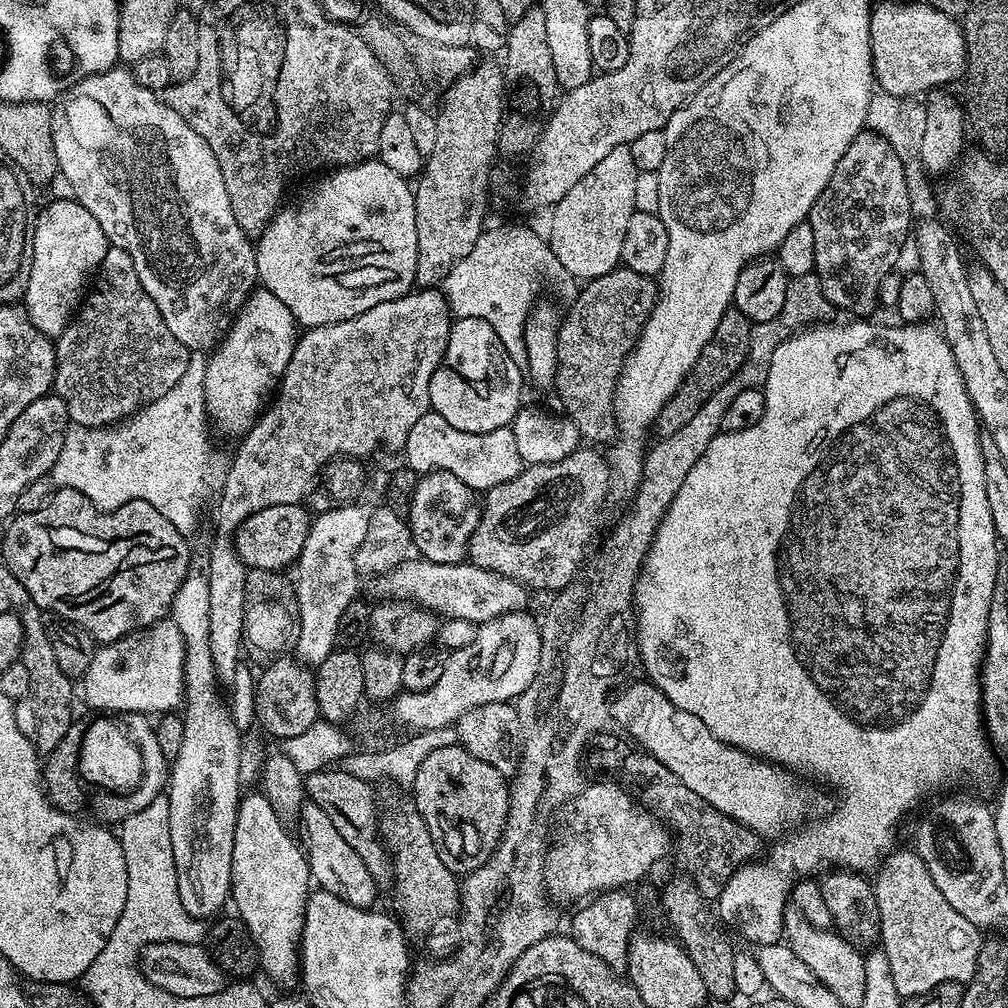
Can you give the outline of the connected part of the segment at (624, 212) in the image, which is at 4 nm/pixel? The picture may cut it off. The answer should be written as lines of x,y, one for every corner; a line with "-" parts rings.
619,144
579,179
564,198
553,205
549,213
551,216
546,239
551,246
551,252
558,258
560,267
566,274
568,272
576,278
582,278
581,280
589,280
610,273
619,265
623,235
626,234
627,223
636,211
634,194
638,173
631,147

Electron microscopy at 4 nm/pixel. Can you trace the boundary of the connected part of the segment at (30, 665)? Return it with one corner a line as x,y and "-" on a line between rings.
29,605
28,609
22,610
20,619
23,624
23,644
20,659
20,666
23,666
28,680
28,700
26,708
22,706
15,707
16,721
18,722
19,732
26,735
28,741
33,744
39,755
47,756
58,746
58,743
65,737
66,731
72,723
72,684
71,677
62,673
58,667
58,662
55,661
54,648
50,645
49,635
46,634
44,616
36,605

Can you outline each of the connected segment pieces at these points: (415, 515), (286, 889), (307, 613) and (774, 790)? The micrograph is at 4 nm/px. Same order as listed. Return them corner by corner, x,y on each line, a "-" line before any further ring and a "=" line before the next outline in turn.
425,472
419,477
407,517
408,528
416,543
416,551
423,559
439,564
462,564
468,560
468,543
480,521
481,497
477,489
466,486
462,478
454,478
449,472
=
255,790
241,799
238,806
238,814
236,815
236,825
234,826
234,854
232,855
232,894
231,903
236,903
235,911
238,913
241,922
250,930
250,934
256,943
256,949
260,955
259,971
265,972
272,980
277,980
280,984
288,984
294,981
300,975
300,936
304,933
304,911
308,905
308,897
310,895
310,873
308,871
308,857
304,854
304,849
298,843
297,837
288,833
289,829
278,818
278,814
274,814
274,806
270,806
270,802
264,797
263,791
=
364,502
348,504
345,508
319,513
306,534
306,546
294,565
296,605
300,611
300,633
294,649
295,659
305,666
319,666
337,647
340,619
348,612
356,596
358,573
354,554
366,538
373,509
=
629,683
615,693
616,701
610,704
611,719
620,720
633,736
631,739
649,756
658,758
682,786
694,790
698,798
761,838
783,837
807,821
804,819
812,808
812,792
797,773
714,738
702,718
674,706
655,684
643,683

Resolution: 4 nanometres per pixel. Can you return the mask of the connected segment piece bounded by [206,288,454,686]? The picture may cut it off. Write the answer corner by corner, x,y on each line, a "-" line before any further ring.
421,288
409,292
407,296
399,296
396,300
382,302
378,306
358,314
358,318
350,318
346,322
307,329
297,339
296,349
292,352
292,357
286,366
284,376
280,379
280,383
275,389
274,399
261,411
251,430
243,433
241,440
244,441
241,442
240,449
236,452
236,457
233,460
231,457
228,464
228,473
224,476
224,485
218,493
220,501
216,504
216,537
213,538
212,549
208,552
206,575
208,577
208,589
210,590
210,654
214,658
216,679
221,685
232,686
234,684
236,674
242,668
242,664
240,664
240,644
243,645
245,643
244,587
246,586
248,569
245,568
244,563
236,556
234,537
238,526
242,526
242,522
246,518
250,518
250,514
258,514
258,510
266,510
266,506
286,506
287,504
301,503
307,497
308,491
312,489
312,485
316,483
316,478
319,476
320,471
330,461
336,460
339,456
365,458
364,456
370,455
375,448
396,448
396,450
403,450
406,446
406,438
410,434
410,430
414,430
414,422
418,422
418,418
422,418
430,410
430,378
434,378
434,374
441,371
444,355
446,354
446,346
453,332
454,316
449,311
448,301
445,299
443,291
436,288

